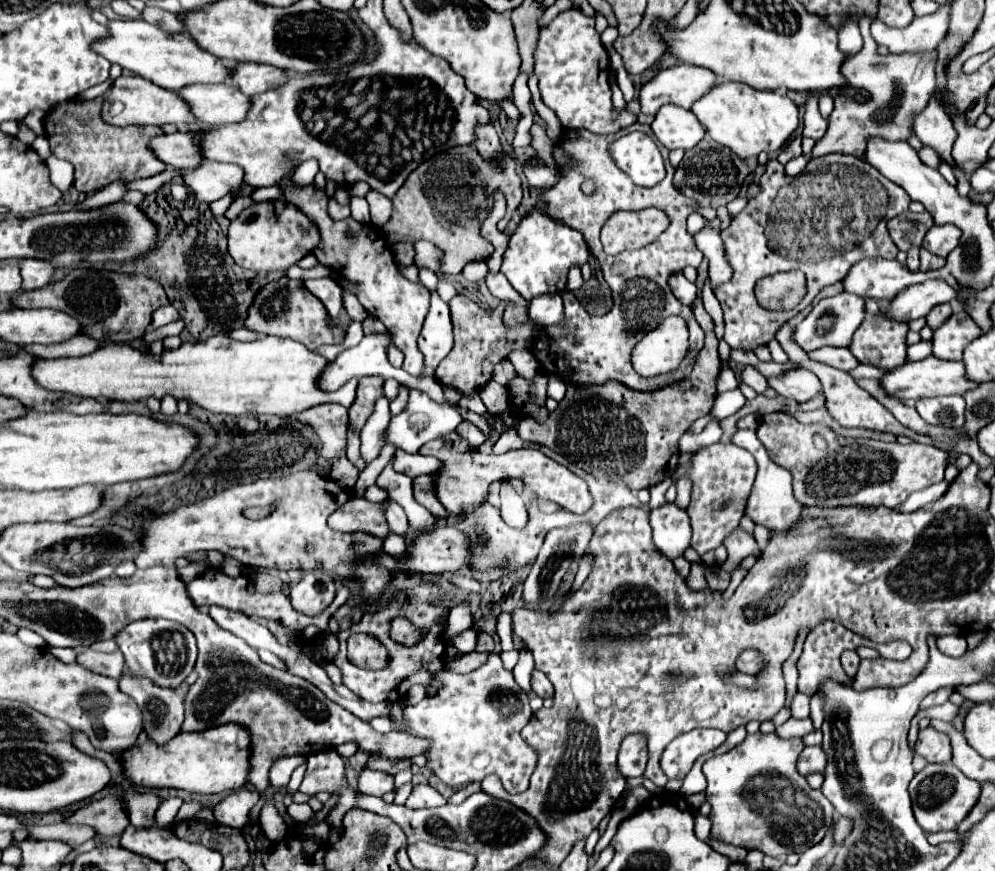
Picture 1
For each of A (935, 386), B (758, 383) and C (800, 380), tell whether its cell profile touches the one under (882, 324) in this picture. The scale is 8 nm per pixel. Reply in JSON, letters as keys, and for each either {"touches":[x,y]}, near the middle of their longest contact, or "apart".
{"A":{"touches":[897,366]},"B":"apart","C":"apart"}

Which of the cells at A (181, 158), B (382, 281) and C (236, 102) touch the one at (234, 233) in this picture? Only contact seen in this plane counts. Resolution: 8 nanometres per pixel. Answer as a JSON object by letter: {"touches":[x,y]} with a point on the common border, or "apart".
{"A":"apart","B":{"touches":[312,219]},"C":"apart"}

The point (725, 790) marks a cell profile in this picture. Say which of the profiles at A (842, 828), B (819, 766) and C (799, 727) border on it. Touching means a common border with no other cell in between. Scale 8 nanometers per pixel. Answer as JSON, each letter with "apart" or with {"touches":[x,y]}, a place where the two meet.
{"A":{"touches":[832,822]},"B":{"touches":[797,763]},"C":{"touches":[786,737]}}

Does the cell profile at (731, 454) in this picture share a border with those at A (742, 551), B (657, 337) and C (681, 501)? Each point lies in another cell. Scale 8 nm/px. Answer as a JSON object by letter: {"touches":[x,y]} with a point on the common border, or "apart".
{"A":{"touches":[729,535]},"B":"apart","C":{"touches":[691,488]}}

